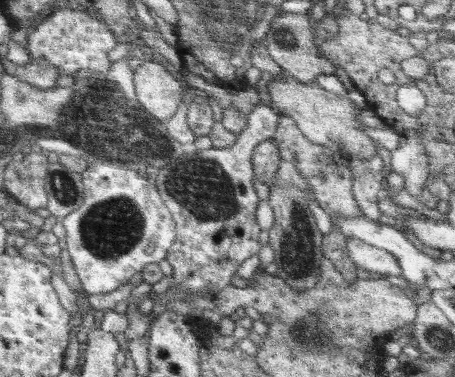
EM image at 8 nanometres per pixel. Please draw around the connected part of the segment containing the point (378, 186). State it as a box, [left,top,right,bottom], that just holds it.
[351,157,385,222]

